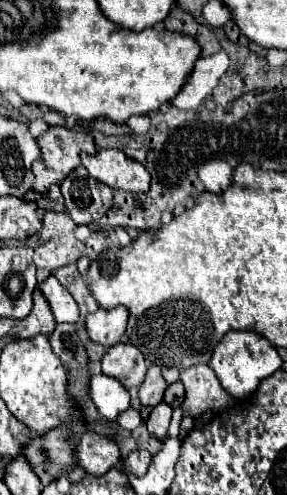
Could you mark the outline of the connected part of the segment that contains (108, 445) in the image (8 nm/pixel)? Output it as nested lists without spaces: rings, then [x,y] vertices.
[[[84,433],[84,437],[80,437],[78,445],[74,447],[74,453],[78,467],[94,477],[104,475],[108,469],[120,463],[118,445],[114,441],[108,441],[108,437],[100,437],[96,433]]]

